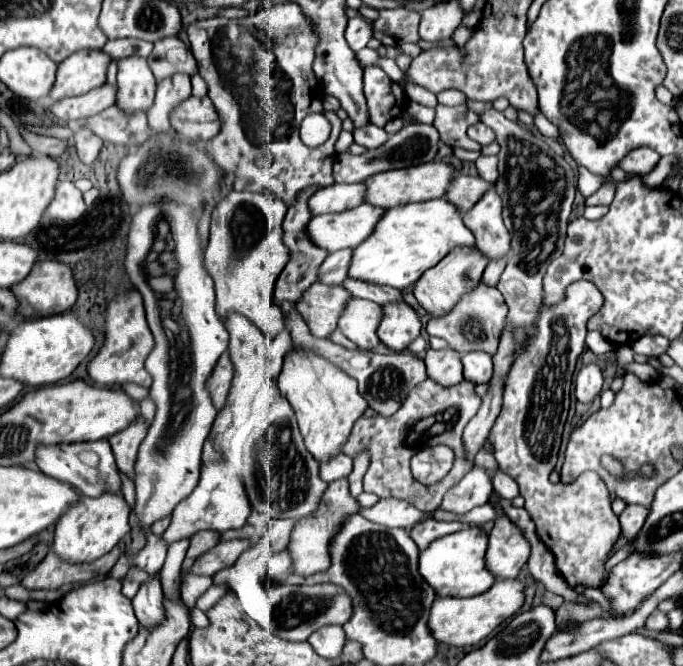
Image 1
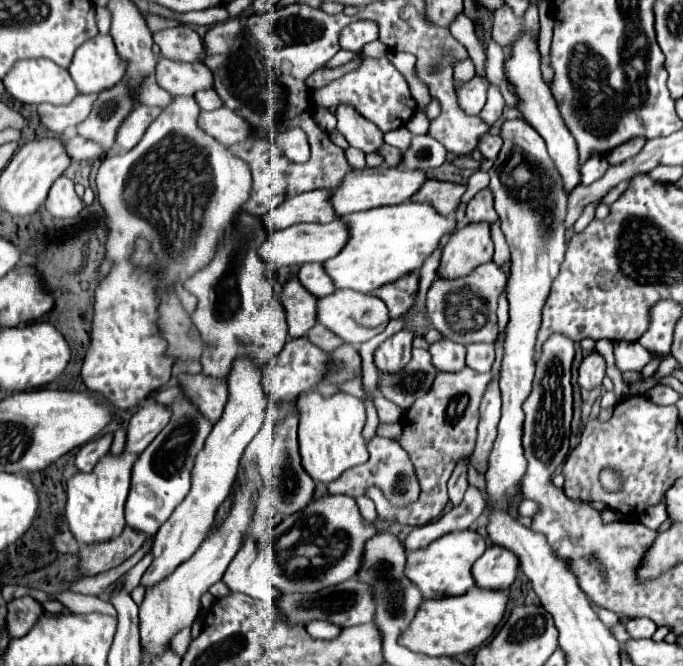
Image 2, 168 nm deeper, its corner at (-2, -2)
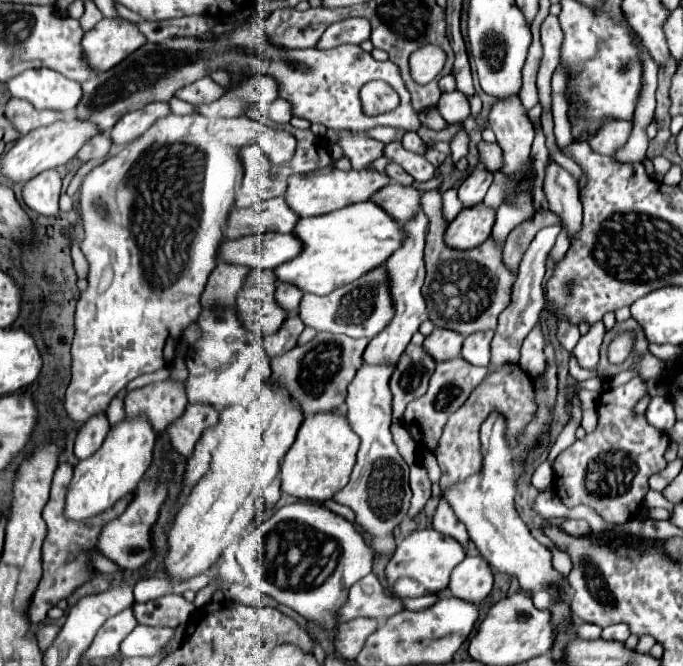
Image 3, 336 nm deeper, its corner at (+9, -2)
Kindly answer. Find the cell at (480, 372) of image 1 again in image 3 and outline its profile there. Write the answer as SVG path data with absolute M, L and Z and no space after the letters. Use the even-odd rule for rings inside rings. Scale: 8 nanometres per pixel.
M478 331L476 335L468 335L462 345L462 357L472 365L488 365L490 341L494 331Z

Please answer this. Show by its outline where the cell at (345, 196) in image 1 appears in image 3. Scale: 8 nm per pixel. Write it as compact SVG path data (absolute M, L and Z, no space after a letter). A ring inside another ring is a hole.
M282 197L260 201L248 209L234 207L228 215L228 223L224 225L224 237L236 239L246 235L262 235L262 233L292 233L298 217L288 209Z

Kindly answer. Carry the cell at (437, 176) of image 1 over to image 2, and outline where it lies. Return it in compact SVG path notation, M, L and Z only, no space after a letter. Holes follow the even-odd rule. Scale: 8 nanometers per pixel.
M365 167L365 169L353 169L345 181L333 191L331 203L337 211L337 215L349 215L355 211L365 211L371 207L383 207L393 203L407 203L415 193L419 193L419 187L427 181L425 171L407 171L403 167Z

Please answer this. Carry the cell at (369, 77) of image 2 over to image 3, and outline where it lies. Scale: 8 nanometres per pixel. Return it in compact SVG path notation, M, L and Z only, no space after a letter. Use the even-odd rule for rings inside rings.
M256 5L254 15L230 33L206 37L180 37L164 45L144 43L116 67L98 73L96 77L82 83L84 95L76 107L76 117L96 123L100 131L106 133L122 115L142 109L154 101L170 101L180 87L186 87L196 79L208 77L208 71L222 69L230 73L240 73L242 77L260 75L276 79L280 87L278 97L290 101L294 117L306 119L310 123L322 123L328 129L370 131L378 125L390 125L400 127L404 131L416 131L420 127L420 119L410 105L410 93L396 63L376 61L358 45L340 45L328 51L320 51L316 47L288 51L284 47L268 43L268 35L264 35L264 19L268 19L268 13L260 11L259 5ZM372 79L384 79L400 95L398 111L384 113L378 117L364 115L360 103L360 89Z

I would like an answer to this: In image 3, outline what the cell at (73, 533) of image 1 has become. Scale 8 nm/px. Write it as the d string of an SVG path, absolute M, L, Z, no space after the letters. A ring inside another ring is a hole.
M144 415L136 419L122 419L120 423L112 425L102 447L88 459L80 461L74 467L74 477L68 487L66 497L66 517L82 521L94 517L106 509L110 509L120 497L134 491L142 475L152 463L152 453L156 445L156 431Z

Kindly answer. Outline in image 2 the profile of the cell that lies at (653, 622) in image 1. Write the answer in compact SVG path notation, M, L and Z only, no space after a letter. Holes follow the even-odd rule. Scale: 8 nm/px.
M647 617L633 619L633 621L629 621L625 627L627 627L627 631L629 631L629 635L631 635L633 639L653 637L653 633L657 631L657 625L655 625L651 619L647 619Z

